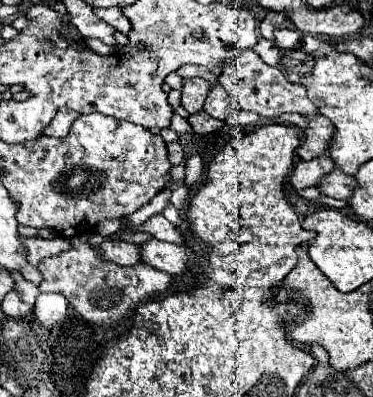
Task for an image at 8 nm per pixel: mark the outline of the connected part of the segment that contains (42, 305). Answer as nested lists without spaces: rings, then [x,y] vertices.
[[[42,294],[38,300],[36,300],[36,308],[34,308],[34,314],[38,318],[38,322],[42,324],[44,330],[52,332],[56,326],[62,326],[64,320],[66,320],[66,300],[64,296],[60,294]]]

